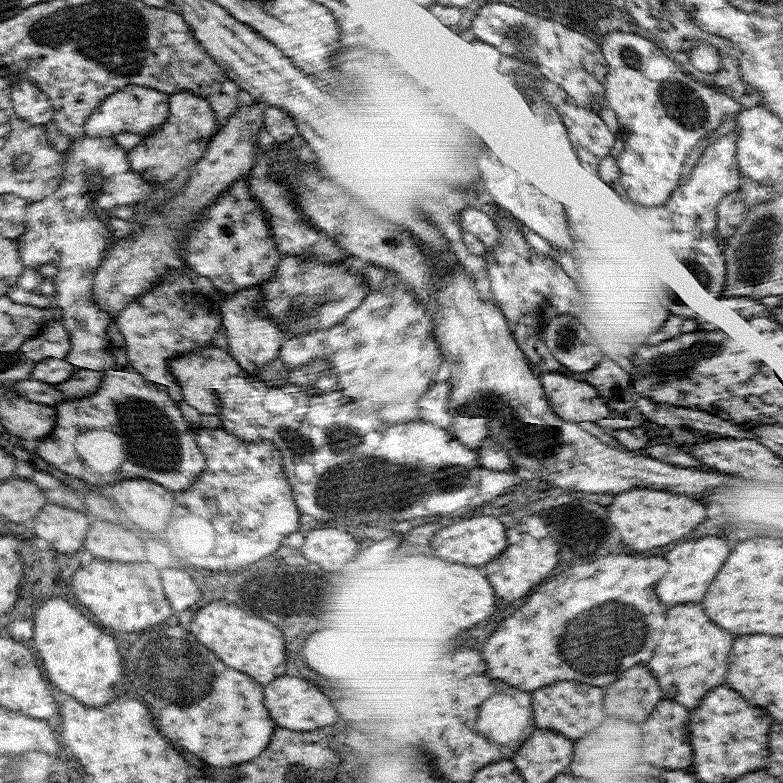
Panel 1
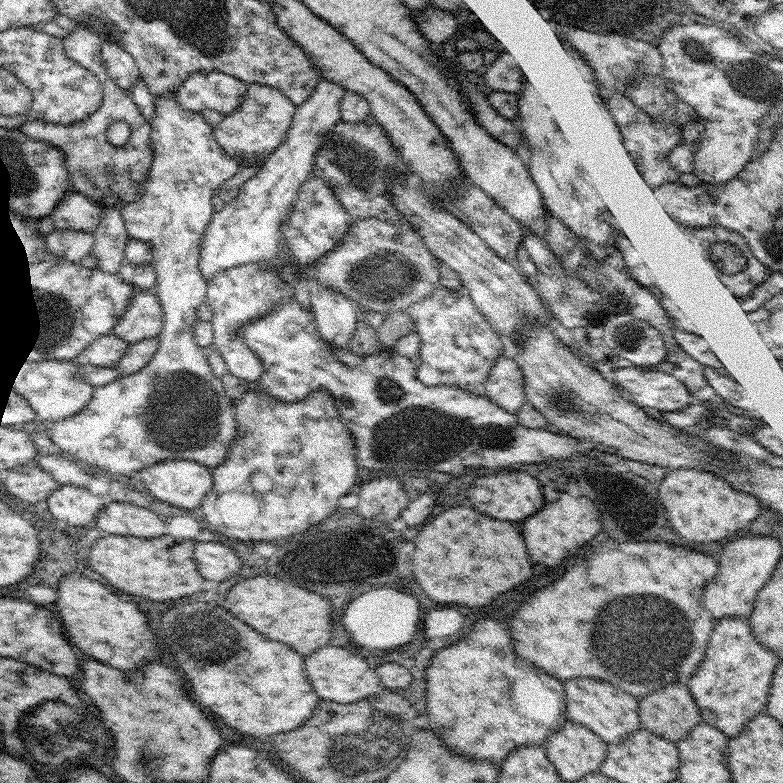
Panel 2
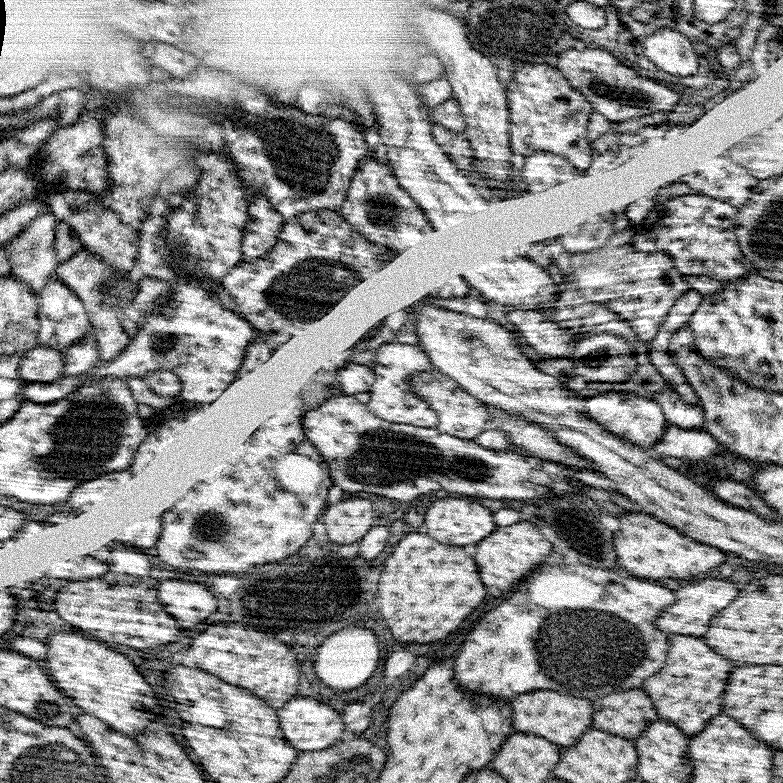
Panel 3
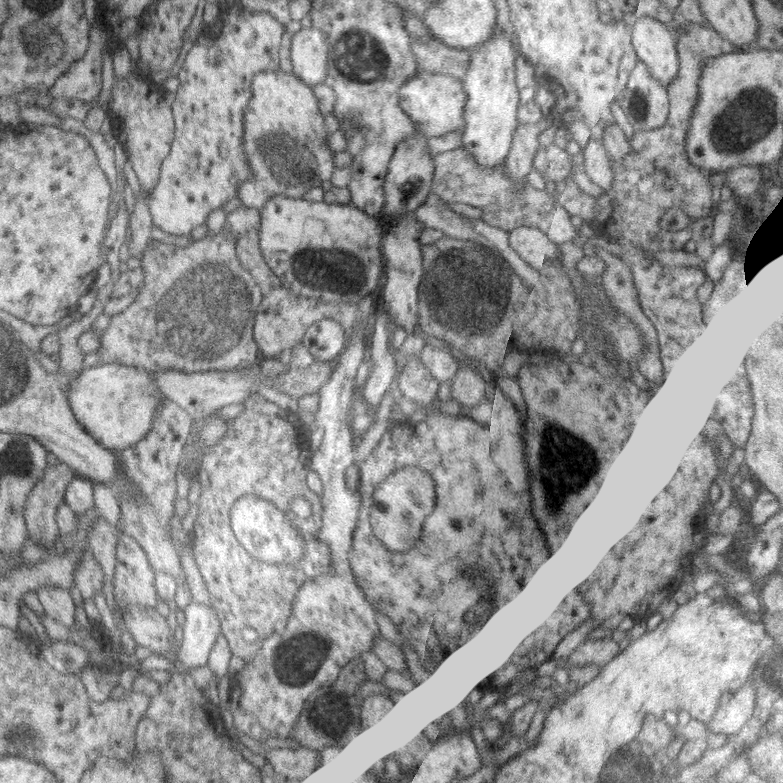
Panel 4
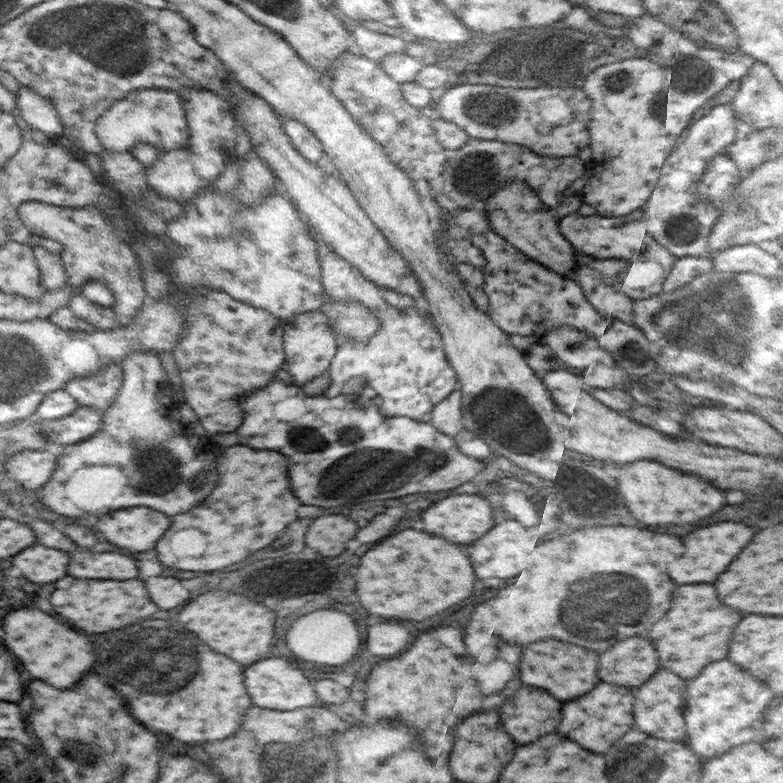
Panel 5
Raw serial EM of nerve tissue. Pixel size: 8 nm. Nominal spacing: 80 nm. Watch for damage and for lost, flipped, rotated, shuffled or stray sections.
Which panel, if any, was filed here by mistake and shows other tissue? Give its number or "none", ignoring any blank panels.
4

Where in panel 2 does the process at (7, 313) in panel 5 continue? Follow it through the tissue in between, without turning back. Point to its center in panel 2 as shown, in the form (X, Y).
(76, 246)

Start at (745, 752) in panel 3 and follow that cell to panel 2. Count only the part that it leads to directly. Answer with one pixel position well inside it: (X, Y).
(770, 770)

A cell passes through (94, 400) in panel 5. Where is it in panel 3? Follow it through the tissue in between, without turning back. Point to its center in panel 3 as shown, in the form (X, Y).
(61, 322)

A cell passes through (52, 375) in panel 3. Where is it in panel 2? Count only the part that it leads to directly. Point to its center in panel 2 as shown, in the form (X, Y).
(106, 351)

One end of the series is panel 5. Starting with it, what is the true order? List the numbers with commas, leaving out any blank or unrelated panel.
5, 1, 2, 3

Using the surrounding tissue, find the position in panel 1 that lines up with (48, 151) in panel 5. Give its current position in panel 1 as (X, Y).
(34, 146)

